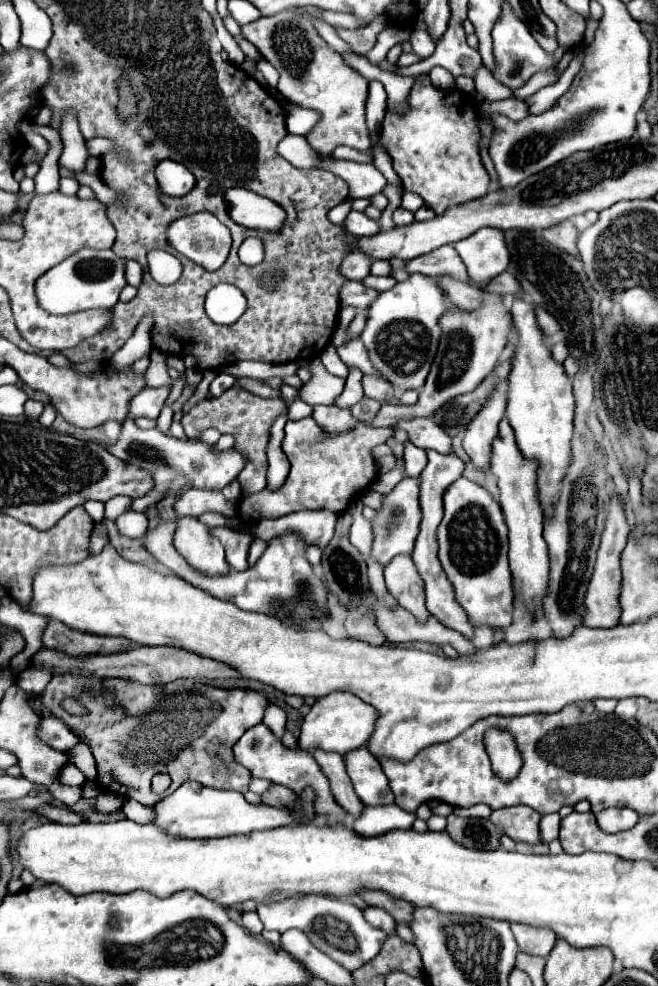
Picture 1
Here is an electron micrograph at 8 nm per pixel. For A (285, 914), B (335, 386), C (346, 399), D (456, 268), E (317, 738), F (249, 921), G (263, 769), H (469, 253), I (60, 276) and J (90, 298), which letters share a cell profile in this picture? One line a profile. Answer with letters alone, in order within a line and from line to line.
A
B
C
D
E
F
G
H
I J

